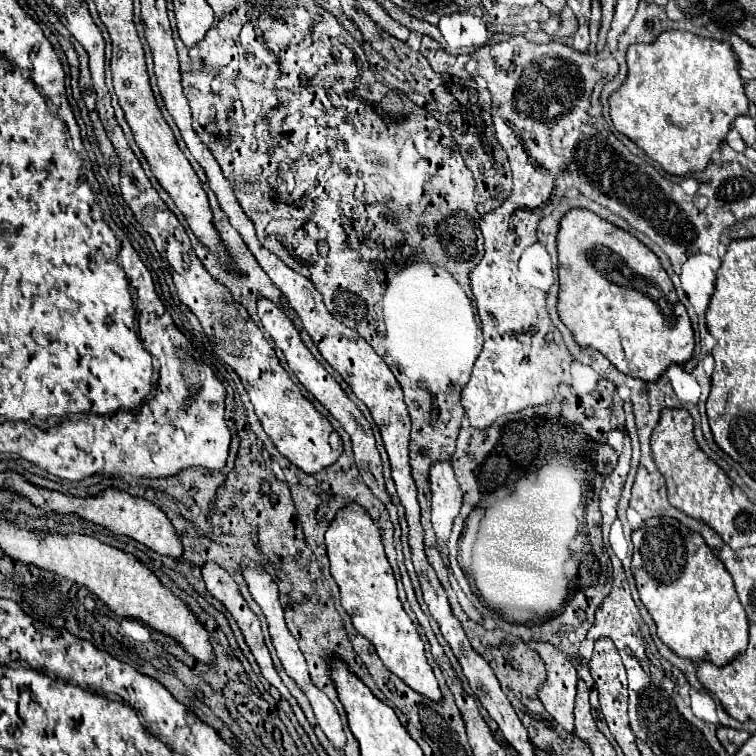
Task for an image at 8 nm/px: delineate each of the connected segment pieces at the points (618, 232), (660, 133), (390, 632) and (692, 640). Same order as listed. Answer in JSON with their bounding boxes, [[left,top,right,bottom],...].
[[558,208,694,380],[610,30,750,176],[326,504,442,702],[632,518,748,666]]

